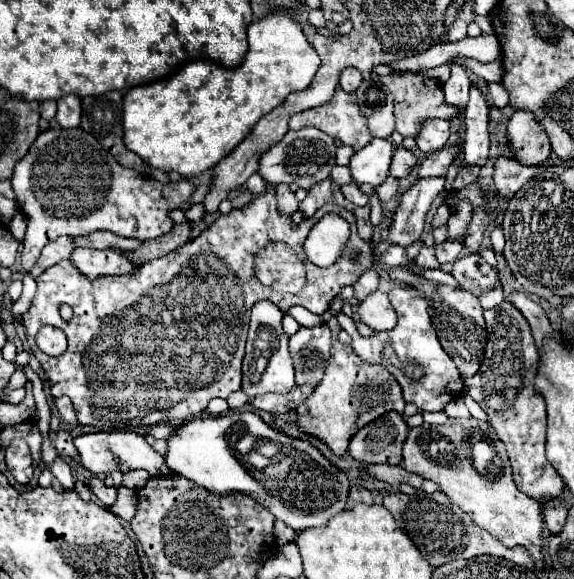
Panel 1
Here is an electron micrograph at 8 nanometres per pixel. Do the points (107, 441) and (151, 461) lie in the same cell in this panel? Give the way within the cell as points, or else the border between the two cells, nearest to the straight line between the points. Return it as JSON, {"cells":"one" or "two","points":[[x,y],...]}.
{"cells":"one","points":[[129,451]]}

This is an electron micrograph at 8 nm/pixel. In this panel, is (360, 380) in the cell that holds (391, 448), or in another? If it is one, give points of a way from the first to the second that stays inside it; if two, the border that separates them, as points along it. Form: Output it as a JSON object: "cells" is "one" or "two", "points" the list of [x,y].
{"cells":"two","points":[[347,453],[352,436],[360,428],[377,420],[382,414],[390,410],[395,410],[398,414],[403,415]]}

